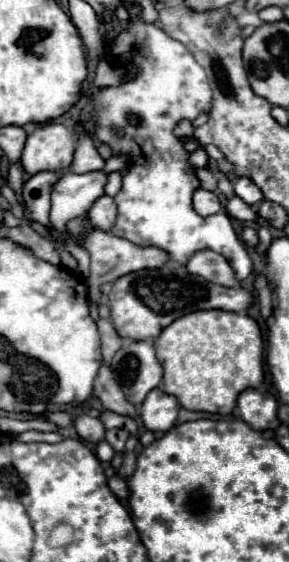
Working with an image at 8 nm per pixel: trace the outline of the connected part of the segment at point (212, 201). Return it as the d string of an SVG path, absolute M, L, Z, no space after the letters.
M198 188L194 192L194 210L200 216L212 216L212 214L222 212L222 204L220 204L218 194L216 192L208 192L204 188Z

